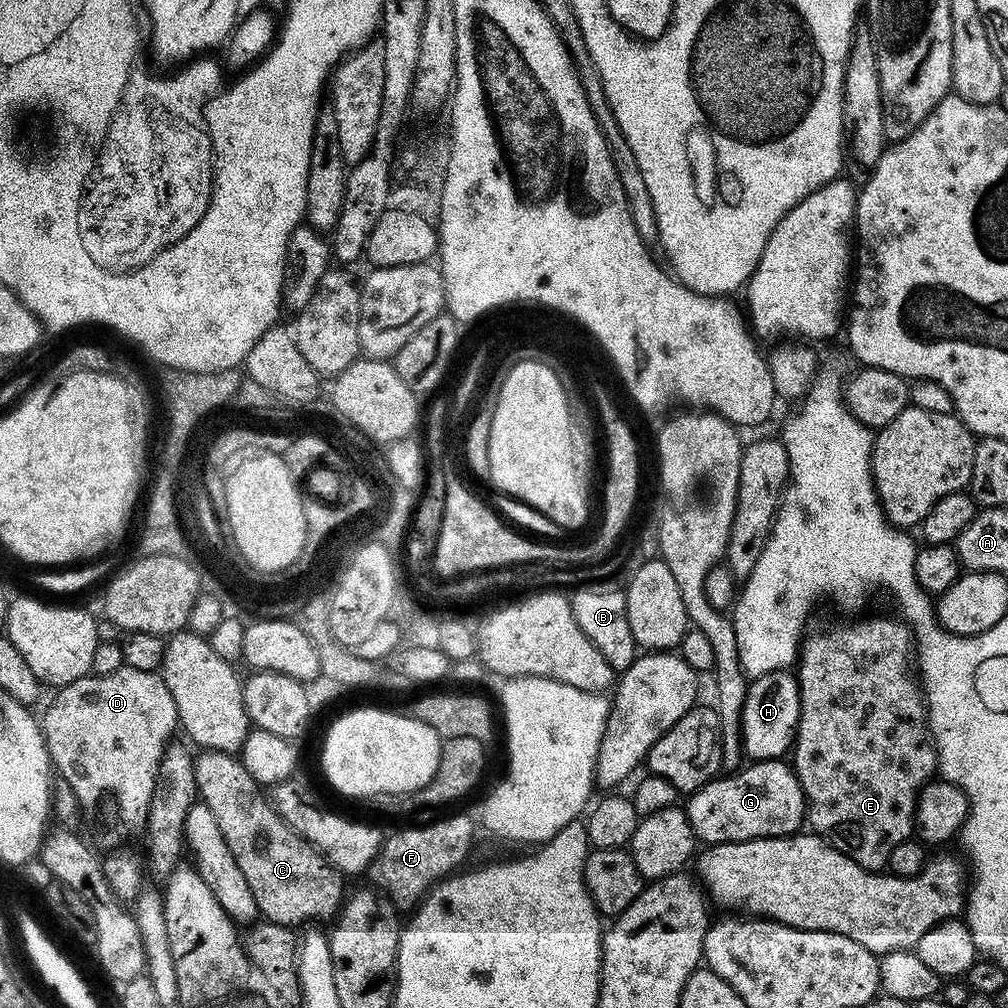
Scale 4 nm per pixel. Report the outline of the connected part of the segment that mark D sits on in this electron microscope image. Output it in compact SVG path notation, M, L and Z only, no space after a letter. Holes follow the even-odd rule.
M119 668L114 670L114 674L102 674L101 676L87 675L78 678L74 682L63 685L59 689L60 692L52 700L52 705L48 708L44 720L42 716L42 728L45 733L51 732L84 732L84 736L88 740L56 740L51 741L50 748L54 753L54 768L57 773L71 774L70 772L83 772L84 775L92 775L93 787L100 790L112 790L114 794L120 795L122 800L126 798L134 798L134 808L148 808L151 802L151 796L155 792L156 775L159 772L159 764L162 762L163 752L166 745L173 739L172 731L177 731L178 721L176 719L176 707L174 706L174 698L170 694L170 690L166 686L163 675L156 672L147 672L146 670L134 670L133 668ZM100 732L120 732L116 736L116 740L96 740L100 736Z

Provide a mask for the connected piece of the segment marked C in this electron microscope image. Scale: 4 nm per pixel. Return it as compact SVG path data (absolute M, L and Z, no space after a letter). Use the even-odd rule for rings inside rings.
M207 750L199 755L193 766L199 799L218 818L218 830L222 830L222 838L226 838L238 870L246 877L259 915L265 921L285 926L335 917L346 899L346 880L340 871L277 814L240 759L227 752ZM244 796L249 796L249 800L244 801Z

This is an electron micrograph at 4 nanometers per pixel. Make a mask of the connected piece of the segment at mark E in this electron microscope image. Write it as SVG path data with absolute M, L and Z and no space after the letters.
M868 616L865 620L852 620L849 624L814 625L813 623L810 628L813 636L808 634L803 637L799 647L798 667L794 672L801 692L801 714L794 747L790 752L790 757L792 756L790 764L802 786L807 827L812 827L809 829L815 835L833 848L840 849L867 872L878 873L883 873L887 869L890 850L894 850L894 846L906 842L913 835L916 797L920 789L938 772L936 746L928 730L928 709L916 669L916 642L912 629L904 623L903 619L893 616Z

